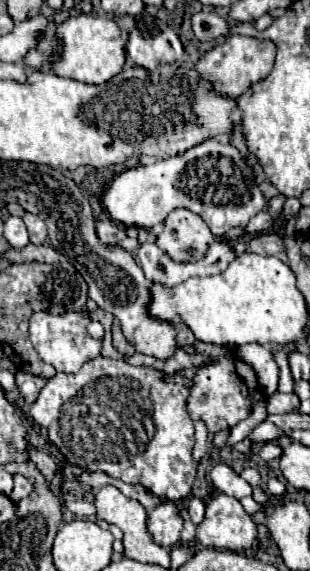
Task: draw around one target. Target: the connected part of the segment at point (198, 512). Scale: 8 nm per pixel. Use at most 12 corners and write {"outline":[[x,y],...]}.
{"outline":[[192,498],[188,512],[198,526],[204,520],[204,504]]}

